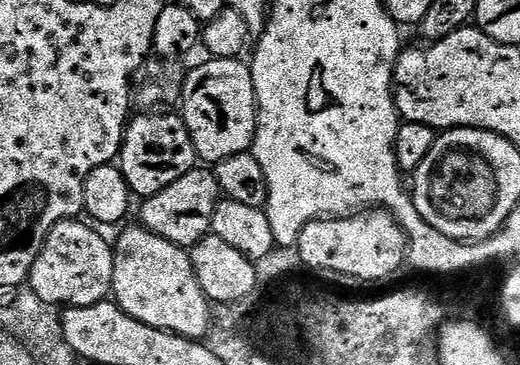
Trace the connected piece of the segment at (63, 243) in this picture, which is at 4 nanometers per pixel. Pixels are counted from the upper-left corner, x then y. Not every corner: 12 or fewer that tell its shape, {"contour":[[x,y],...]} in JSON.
{"contour":[[87,221],[59,222],[27,285],[49,306],[111,295],[114,250]]}

